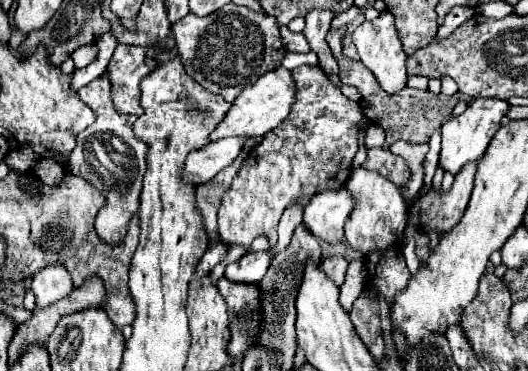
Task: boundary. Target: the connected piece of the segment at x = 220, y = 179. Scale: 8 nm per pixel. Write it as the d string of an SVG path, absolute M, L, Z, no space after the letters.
M244 149L244 151L236 157L236 161L234 161L230 167L222 169L222 173L218 173L212 181L198 185L198 209L200 209L202 215L204 215L204 225L206 225L206 231L208 231L210 241L218 239L216 213L218 213L218 209L220 209L222 193L228 189L228 185L230 185L232 179L236 177L236 173L238 173L238 169L242 167L246 155L248 155L248 149Z

